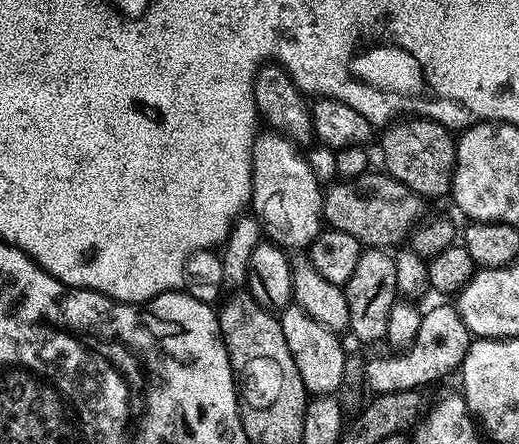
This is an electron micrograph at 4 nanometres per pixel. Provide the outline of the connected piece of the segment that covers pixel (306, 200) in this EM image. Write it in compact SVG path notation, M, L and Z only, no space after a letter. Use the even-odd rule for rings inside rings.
M278 131L259 132L250 148L253 216L262 223L265 236L287 251L305 250L322 232L323 186L312 175L299 146ZM299 149L299 153L298 153Z

